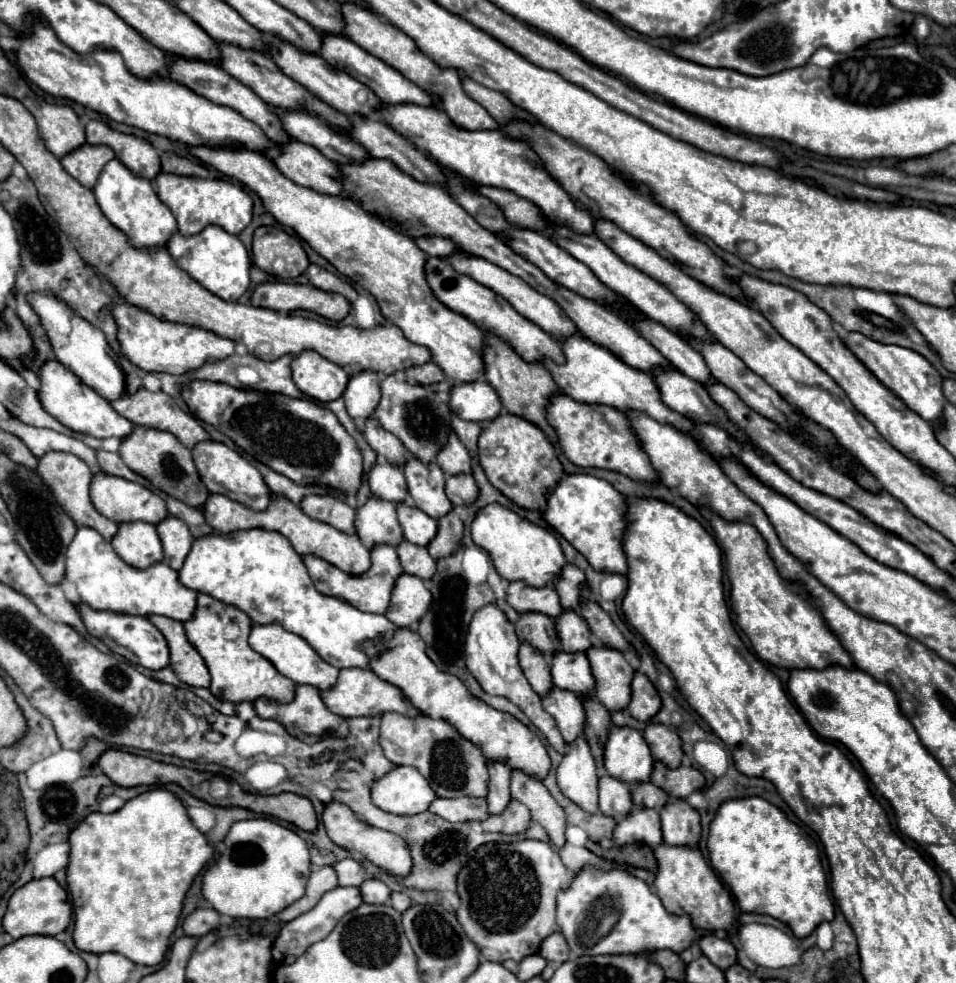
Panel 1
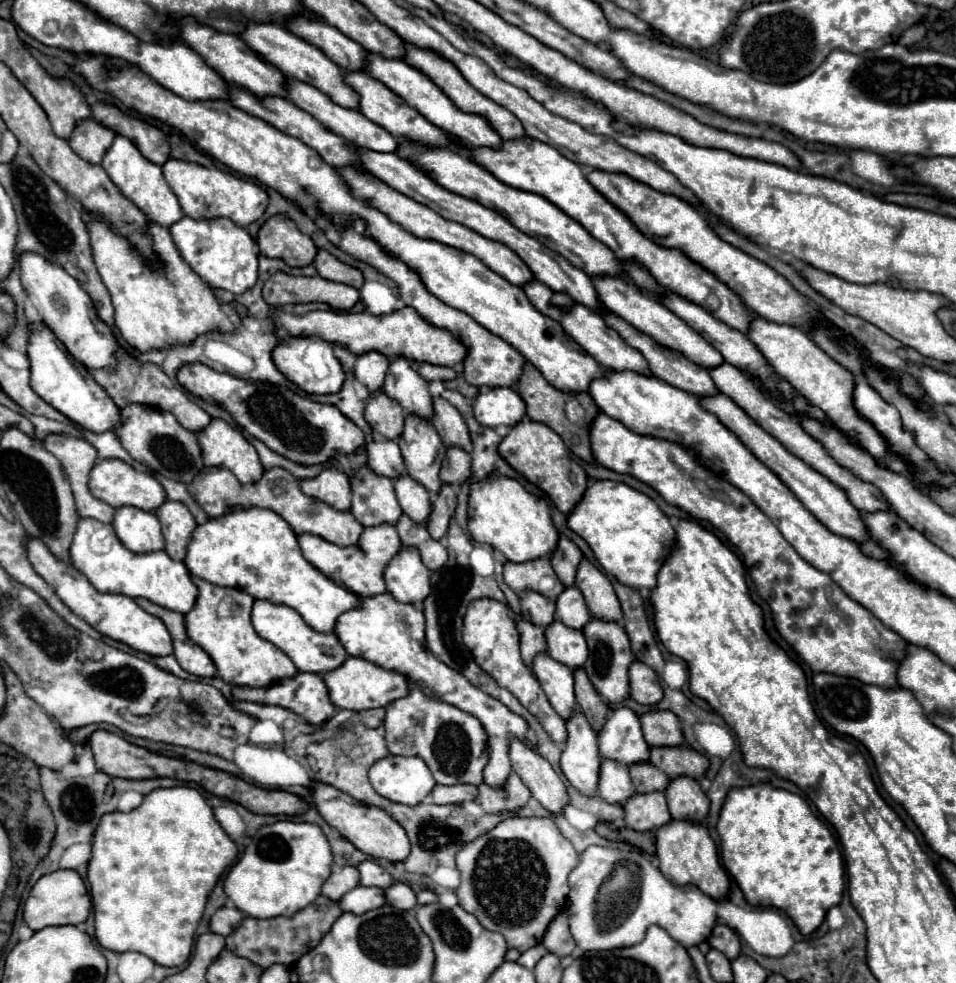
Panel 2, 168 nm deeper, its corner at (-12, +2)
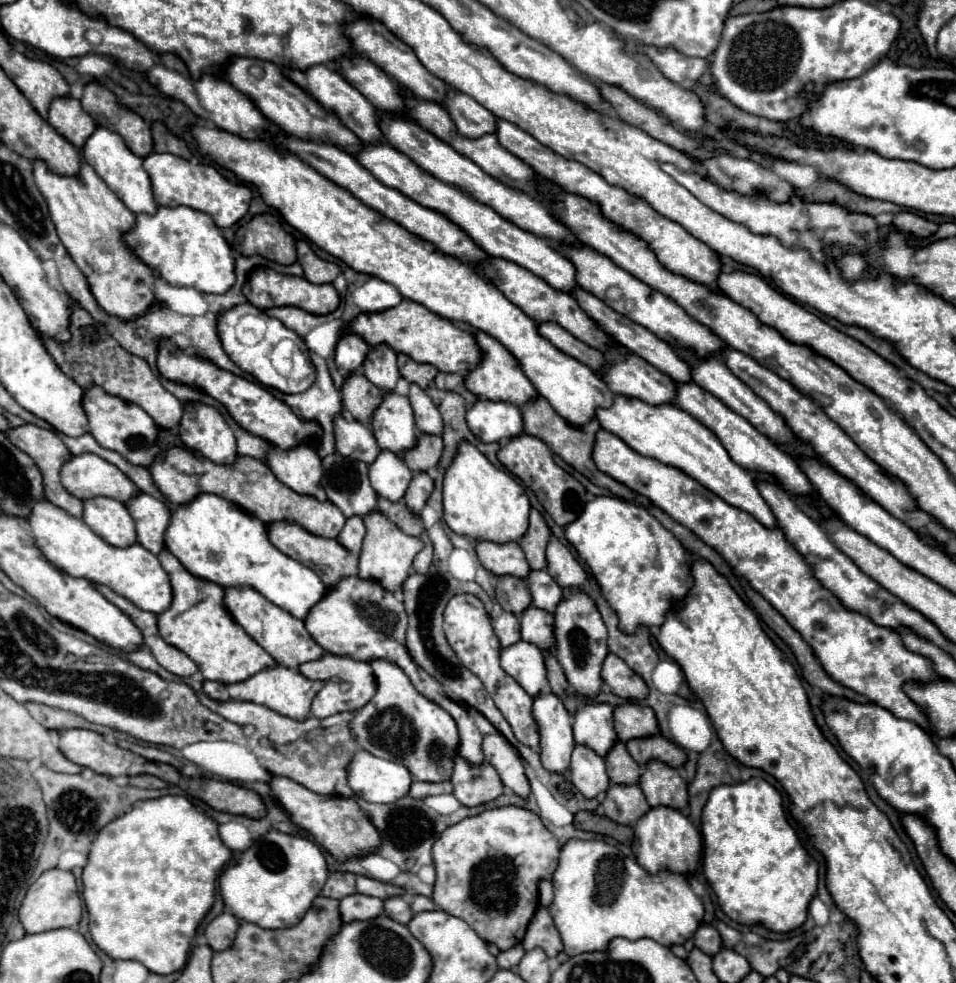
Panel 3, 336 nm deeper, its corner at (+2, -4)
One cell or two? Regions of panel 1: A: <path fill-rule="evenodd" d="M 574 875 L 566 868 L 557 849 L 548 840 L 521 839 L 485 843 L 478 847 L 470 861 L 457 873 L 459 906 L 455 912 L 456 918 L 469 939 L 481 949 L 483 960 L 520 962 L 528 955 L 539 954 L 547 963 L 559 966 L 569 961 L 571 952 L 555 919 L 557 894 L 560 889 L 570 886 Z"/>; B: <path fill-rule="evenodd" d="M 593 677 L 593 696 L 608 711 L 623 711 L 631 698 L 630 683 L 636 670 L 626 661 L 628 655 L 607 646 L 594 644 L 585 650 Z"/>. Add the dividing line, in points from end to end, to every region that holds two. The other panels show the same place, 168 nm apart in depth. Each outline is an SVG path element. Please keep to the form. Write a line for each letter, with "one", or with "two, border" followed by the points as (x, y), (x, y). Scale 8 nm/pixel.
A: two, border (558, 932), (548, 934), (539, 943), (538, 953)
B: one

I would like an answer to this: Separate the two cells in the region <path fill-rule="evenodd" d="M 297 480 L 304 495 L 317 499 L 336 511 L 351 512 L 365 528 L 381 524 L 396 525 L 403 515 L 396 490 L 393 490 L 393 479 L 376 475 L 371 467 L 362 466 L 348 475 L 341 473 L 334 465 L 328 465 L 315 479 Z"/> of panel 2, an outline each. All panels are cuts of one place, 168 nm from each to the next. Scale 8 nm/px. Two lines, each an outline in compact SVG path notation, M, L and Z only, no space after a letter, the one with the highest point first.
M328 465L315 479L297 480L307 497L317 499L336 511L350 512L353 493L349 475L341 473L334 465Z
M362 466L349 475L352 486L350 512L365 528L387 524L396 525L403 515L393 490L393 479L376 475L371 467Z

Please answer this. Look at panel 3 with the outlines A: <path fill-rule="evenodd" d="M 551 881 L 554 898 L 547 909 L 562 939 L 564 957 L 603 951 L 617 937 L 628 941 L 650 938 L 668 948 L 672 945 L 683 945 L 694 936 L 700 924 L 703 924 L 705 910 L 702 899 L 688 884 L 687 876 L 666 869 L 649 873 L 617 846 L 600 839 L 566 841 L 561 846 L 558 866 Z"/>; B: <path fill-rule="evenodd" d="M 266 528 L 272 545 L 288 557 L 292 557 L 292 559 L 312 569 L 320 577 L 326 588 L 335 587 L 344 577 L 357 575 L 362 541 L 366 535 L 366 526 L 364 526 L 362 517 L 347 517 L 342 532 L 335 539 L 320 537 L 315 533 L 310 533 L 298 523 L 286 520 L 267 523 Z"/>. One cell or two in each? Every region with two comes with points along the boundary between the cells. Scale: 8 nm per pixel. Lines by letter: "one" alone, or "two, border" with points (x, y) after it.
A: one
B: one

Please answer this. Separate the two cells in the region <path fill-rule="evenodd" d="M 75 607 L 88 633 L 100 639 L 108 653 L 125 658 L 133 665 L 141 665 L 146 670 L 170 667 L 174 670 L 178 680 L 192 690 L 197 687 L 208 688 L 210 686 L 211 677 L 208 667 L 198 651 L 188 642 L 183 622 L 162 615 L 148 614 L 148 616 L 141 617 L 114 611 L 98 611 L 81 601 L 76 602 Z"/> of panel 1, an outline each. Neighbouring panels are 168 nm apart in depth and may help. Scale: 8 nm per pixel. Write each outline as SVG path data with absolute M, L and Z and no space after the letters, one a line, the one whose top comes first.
M81 601L76 602L75 607L80 614L82 623L85 623L88 633L100 639L106 646L108 653L125 658L133 665L141 665L146 670L160 670L169 667L168 643L162 632L147 619L147 616L141 617L127 613L115 613L114 611L98 611Z
M148 614L147 619L162 632L169 647L169 667L174 670L178 680L189 689L208 688L211 677L208 667L198 651L186 638L183 622Z

